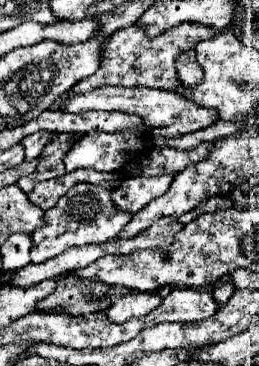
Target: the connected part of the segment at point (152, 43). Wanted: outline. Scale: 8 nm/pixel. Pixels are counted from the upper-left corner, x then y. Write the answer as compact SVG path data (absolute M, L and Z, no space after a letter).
M183 22L183 24L177 24L169 30L165 30L163 34L159 34L155 38L149 38L139 24L121 28L109 36L99 70L95 74L79 80L79 84L75 84L75 90L71 88L71 92L89 92L91 88L109 86L109 84L151 86L151 88L161 88L161 90L173 90L175 84L179 84L179 76L175 72L173 62L175 62L175 56L179 56L181 48L193 48L197 42L213 38L221 32L231 32L231 24L219 30L219 28L203 26L199 22L193 22L193 24Z

